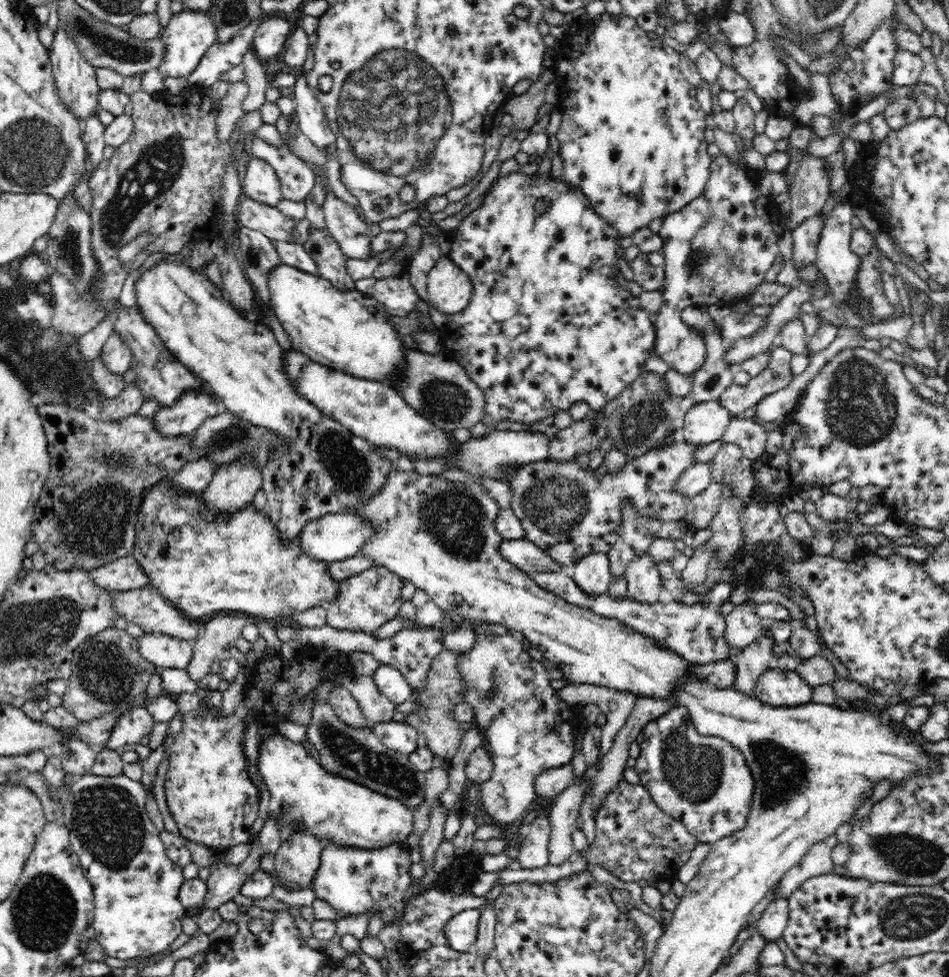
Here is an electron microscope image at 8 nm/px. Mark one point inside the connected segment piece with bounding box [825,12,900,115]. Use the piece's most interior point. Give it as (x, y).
(866, 71)

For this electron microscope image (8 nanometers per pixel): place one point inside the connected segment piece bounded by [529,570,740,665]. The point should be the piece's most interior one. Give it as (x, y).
(696, 633)

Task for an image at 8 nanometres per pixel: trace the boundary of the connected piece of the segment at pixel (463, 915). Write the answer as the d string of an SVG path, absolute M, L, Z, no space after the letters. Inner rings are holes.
M471 909L456 914L443 926L441 935L447 946L458 953L469 953L477 942L480 910Z

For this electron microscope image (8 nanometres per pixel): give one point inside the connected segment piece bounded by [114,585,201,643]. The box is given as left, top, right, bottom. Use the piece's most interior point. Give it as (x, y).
(146, 607)

